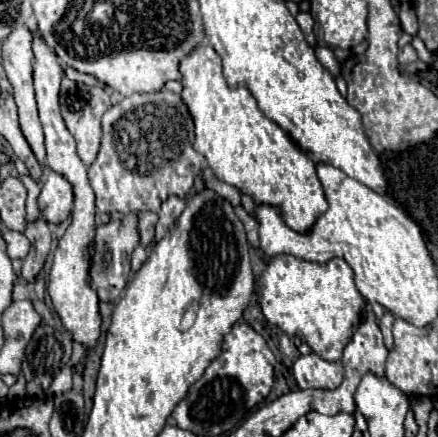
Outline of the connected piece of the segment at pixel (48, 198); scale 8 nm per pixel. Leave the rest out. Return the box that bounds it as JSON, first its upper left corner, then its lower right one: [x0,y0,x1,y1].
[38,172,74,224]

